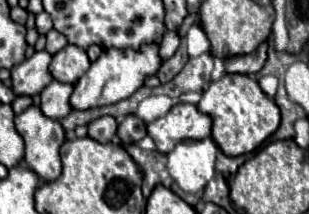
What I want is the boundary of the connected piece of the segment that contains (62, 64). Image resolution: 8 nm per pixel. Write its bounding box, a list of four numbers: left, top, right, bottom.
[50,44,90,84]

